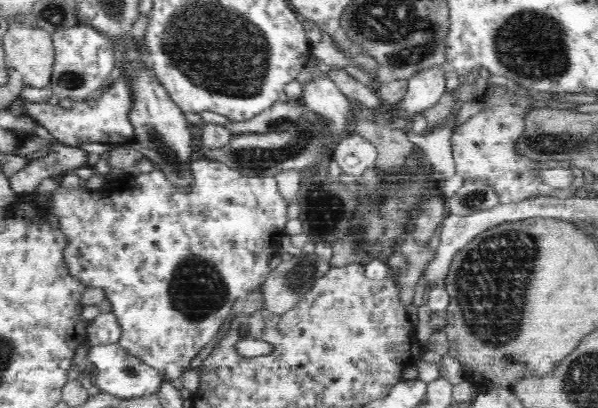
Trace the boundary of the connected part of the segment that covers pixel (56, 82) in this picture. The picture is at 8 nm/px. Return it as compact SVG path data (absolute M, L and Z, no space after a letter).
M78 25L74 28L51 34L55 47L55 62L53 66L50 87L60 99L84 101L92 94L102 89L116 60L114 44L104 34L92 26Z

